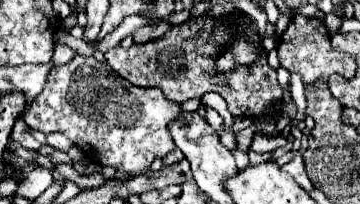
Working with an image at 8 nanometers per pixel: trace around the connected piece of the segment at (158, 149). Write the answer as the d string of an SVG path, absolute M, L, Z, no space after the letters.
M74 56L68 64L50 70L44 90L24 114L30 128L44 134L60 130L90 160L128 174L146 172L154 158L164 158L176 148L170 136L170 122L178 118L192 122L192 114L164 98L160 90L130 84L94 56Z

